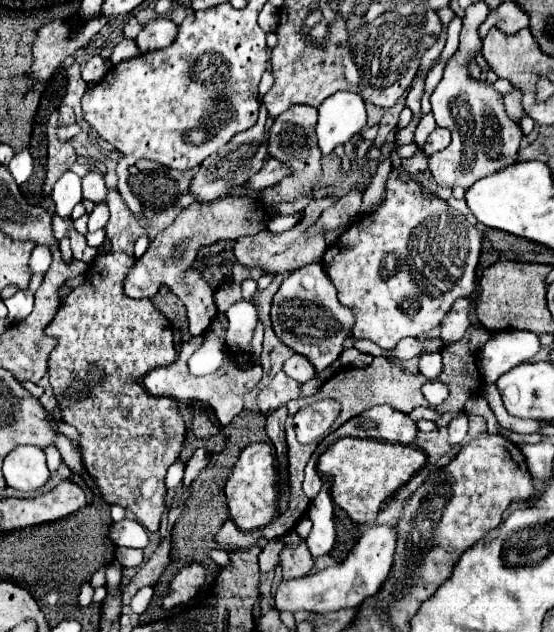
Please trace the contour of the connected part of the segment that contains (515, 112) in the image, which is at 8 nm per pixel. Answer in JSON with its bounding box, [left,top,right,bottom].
[503,88,525,124]

